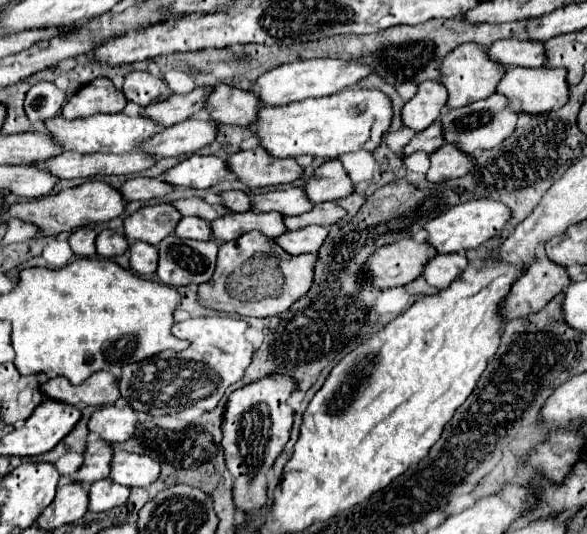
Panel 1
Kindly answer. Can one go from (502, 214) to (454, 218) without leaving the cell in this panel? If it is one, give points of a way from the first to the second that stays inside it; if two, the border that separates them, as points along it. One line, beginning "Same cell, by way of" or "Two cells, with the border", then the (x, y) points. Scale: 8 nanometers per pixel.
Same cell, by way of (479, 221), (462, 214)

